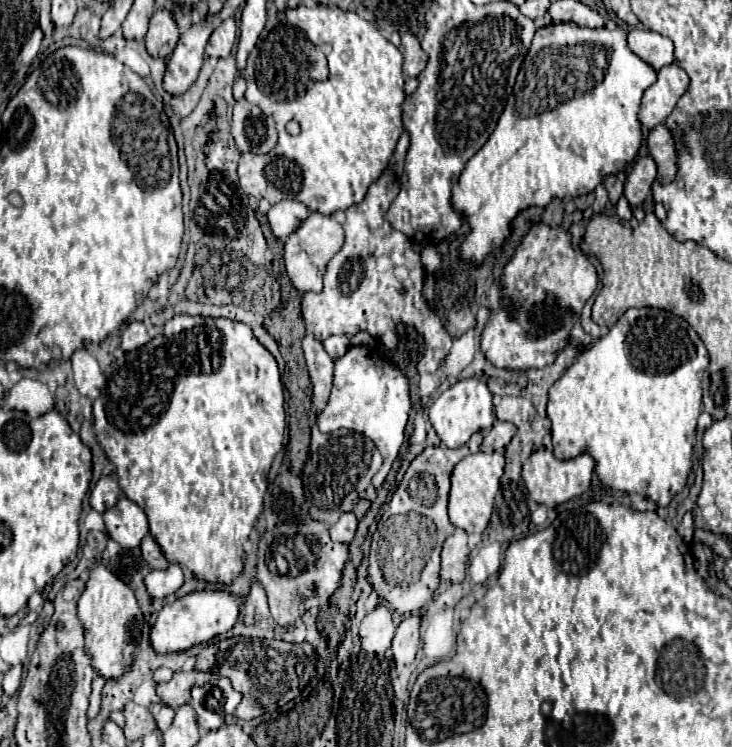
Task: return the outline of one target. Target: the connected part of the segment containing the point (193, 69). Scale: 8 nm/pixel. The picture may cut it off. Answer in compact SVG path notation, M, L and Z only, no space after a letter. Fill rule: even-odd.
M209 15L197 25L191 25L179 39L173 55L167 61L167 71L163 79L163 87L173 93L185 93L191 83L195 83L201 65L203 65L203 53L205 45L209 41L209 35L219 25L221 15Z

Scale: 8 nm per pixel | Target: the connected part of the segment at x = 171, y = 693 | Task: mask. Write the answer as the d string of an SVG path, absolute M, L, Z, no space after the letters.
M177 671L171 681L157 685L157 695L169 707L179 707L189 703L191 689L195 685L205 685L211 679L211 671Z

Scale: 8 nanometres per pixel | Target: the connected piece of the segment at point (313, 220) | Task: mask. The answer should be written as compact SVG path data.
M311 213L285 241L285 267L291 283L299 291L321 291L325 267L329 259L343 247L343 243L345 243L343 227L331 215Z

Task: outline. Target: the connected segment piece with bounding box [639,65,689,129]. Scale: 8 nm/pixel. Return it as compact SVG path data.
M667 65L657 71L657 81L645 91L639 119L645 127L653 129L671 115L677 99L689 89L687 73L677 65Z

